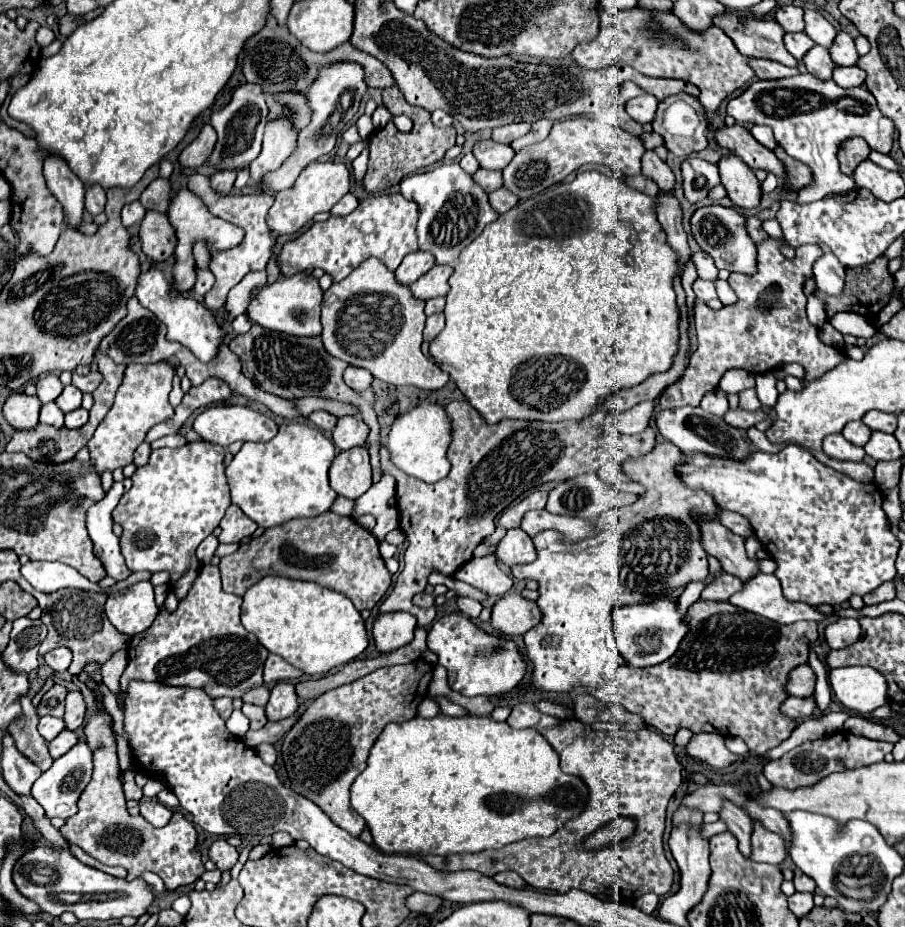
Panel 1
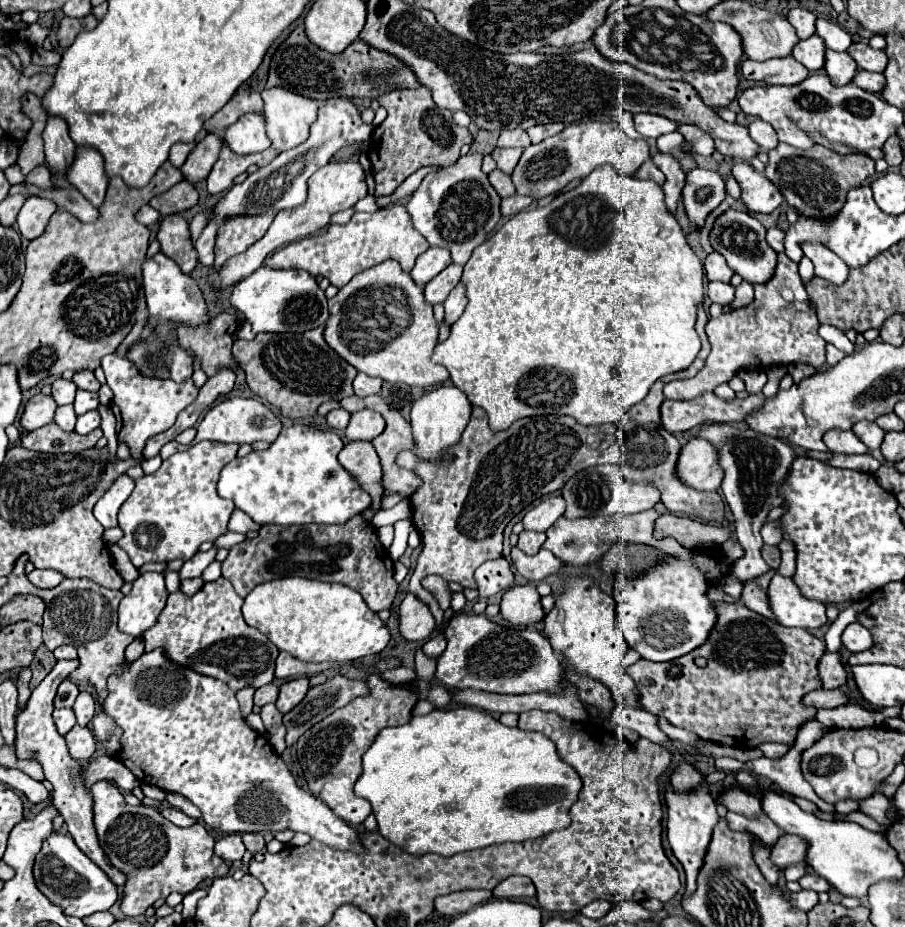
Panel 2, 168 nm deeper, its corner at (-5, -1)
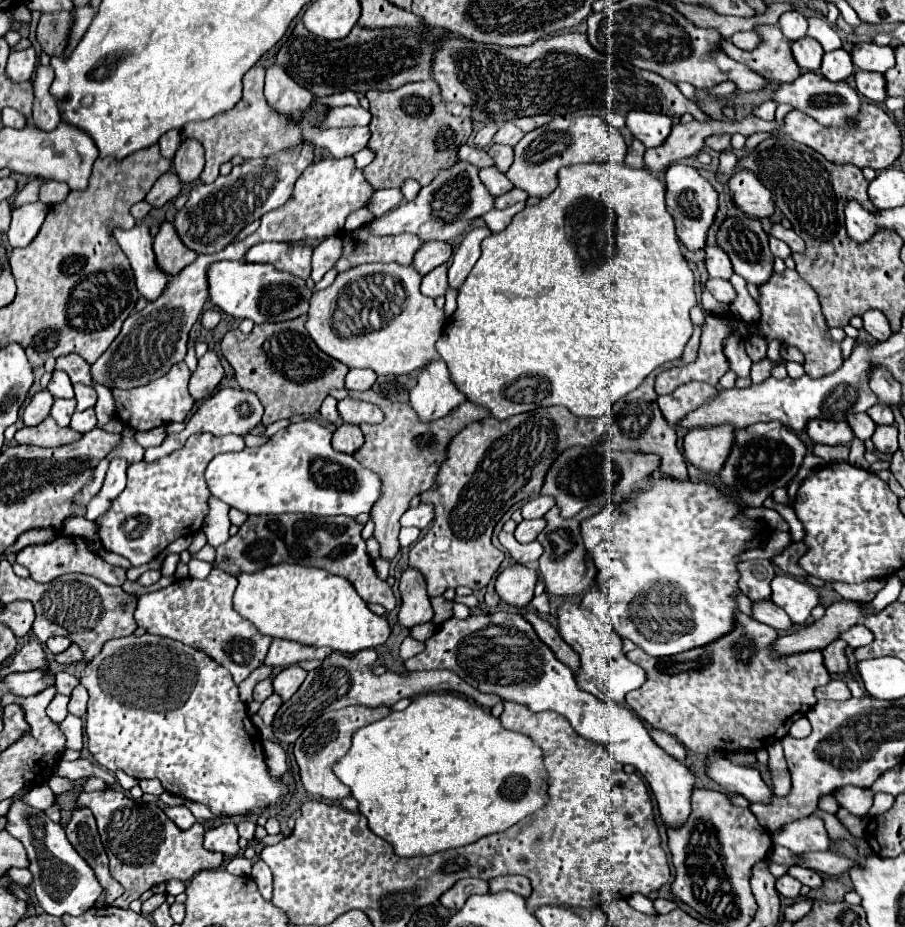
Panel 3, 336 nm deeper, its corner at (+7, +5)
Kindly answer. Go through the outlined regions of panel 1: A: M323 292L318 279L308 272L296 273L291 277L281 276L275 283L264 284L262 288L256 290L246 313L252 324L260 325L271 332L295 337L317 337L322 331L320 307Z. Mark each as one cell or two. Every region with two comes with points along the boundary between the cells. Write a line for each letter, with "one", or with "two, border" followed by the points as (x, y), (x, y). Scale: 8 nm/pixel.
A: one

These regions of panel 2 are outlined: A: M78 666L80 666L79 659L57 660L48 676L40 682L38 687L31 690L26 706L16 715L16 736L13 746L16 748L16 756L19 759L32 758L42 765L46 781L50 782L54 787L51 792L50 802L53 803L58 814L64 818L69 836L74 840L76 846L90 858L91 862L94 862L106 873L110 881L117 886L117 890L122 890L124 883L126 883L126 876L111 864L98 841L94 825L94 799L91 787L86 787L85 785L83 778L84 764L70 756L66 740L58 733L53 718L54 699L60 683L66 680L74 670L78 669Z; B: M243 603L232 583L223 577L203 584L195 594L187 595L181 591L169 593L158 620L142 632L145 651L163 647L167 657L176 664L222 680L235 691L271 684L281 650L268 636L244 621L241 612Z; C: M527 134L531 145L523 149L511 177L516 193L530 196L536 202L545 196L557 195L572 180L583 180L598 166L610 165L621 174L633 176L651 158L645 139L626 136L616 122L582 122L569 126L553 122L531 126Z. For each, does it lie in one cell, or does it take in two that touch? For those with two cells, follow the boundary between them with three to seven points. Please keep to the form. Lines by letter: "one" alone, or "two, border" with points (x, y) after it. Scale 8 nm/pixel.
A: one
B: one
C: two, border (565, 127), (559, 132), (531, 144)

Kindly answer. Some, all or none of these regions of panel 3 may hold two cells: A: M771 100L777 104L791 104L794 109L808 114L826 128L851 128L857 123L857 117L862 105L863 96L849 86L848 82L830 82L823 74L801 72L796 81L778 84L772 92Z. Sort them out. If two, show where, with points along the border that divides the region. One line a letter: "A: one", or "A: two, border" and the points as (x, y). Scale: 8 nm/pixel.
A: one

